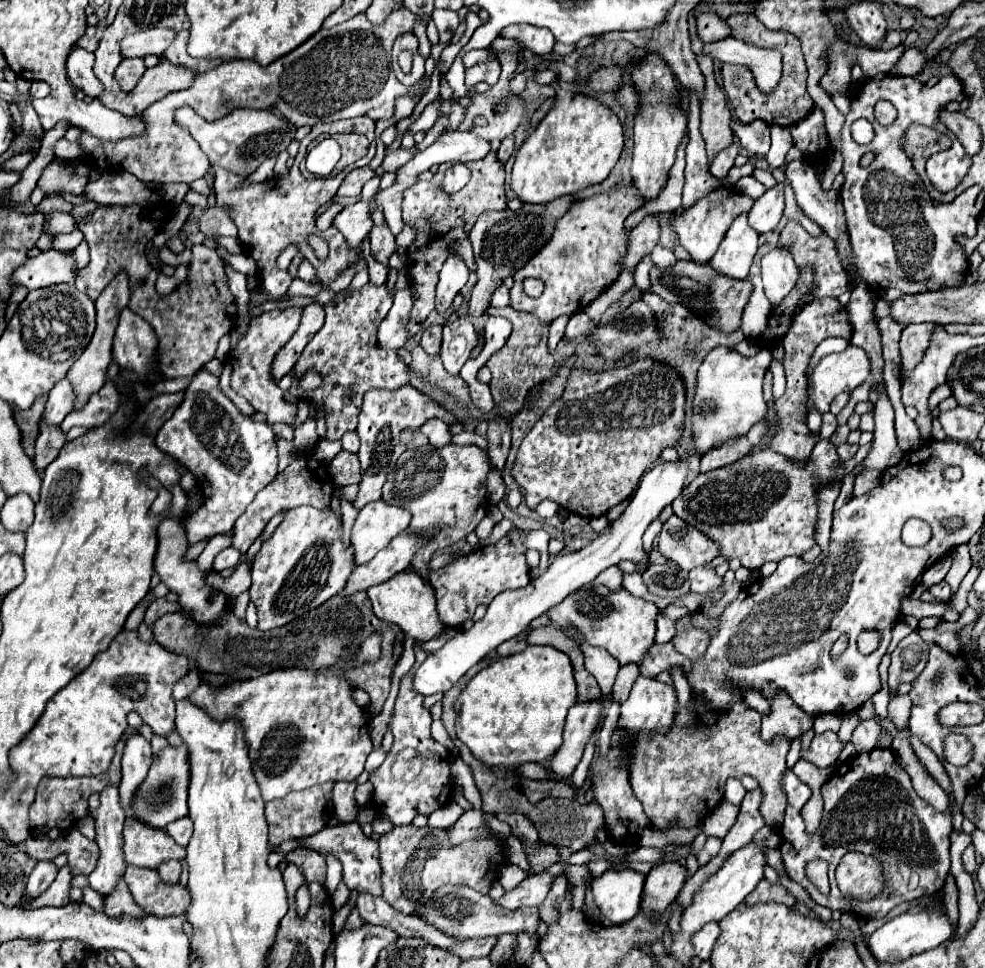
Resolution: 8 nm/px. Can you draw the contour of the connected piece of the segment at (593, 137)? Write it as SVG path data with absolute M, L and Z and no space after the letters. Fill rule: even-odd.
M555 80L551 86L556 91L557 103L555 107L545 115L545 119L539 123L539 127L531 133L531 137L521 145L521 149L515 155L513 173L511 173L511 189L523 203L549 203L563 195L575 195L577 191L601 183L607 179L615 163L619 161L619 155L623 151L623 131L617 115L601 105L597 99L589 95L571 95L569 91L563 91Z

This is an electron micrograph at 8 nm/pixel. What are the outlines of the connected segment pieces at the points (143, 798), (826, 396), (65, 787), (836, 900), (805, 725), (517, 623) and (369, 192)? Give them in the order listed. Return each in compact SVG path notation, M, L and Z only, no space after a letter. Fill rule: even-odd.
M181 745L179 749L167 747L161 751L159 759L153 761L149 775L143 781L143 787L139 787L139 799L135 799L135 807L131 807L127 815L133 815L157 829L187 815L187 747L185 745Z
M849 343L841 353L829 353L813 371L813 395L811 401L817 411L829 411L829 403L843 391L855 389L869 379L871 361L865 349Z
M127 727L127 731L123 733L123 737L119 739L119 743L115 747L117 755L115 755L115 759L113 759L113 763L111 763L111 767L109 767L109 771L105 775L83 777L83 779L79 779L79 777L65 777L65 779L63 777L45 777L45 779L41 779L41 783L37 785L35 801L29 807L29 823L31 823L31 827L37 829L37 831L41 831L43 827L49 827L49 829L51 827L59 827L61 831L67 831L67 829L73 827L75 821L83 819L89 813L89 805L87 805L89 797L93 793L101 793L109 783L115 785L115 783L121 781L121 757L123 757L123 749L125 749L127 739L133 737L133 735L137 735L137 729Z
M873 749L871 753L857 755L821 785L821 795L825 799L825 815L815 835L805 833L805 825L799 813L811 797L811 787L789 769L783 779L783 789L787 793L787 811L783 827L779 827L779 835L785 869L793 881L807 889L815 903L829 909L853 909L853 899L845 897L837 889L833 877L839 859L847 851L875 855L883 863L883 873L887 879L887 885L879 897L867 903L859 901L859 911L853 911L857 917L881 919L899 903L933 895L935 891L943 889L945 875L951 867L949 835L953 811L947 809L941 813L925 799L921 799L891 749ZM813 859L823 859L829 863L829 895L823 895L805 875L805 867Z
M777 691L771 699L771 711L763 715L761 735L763 739L773 739L781 733L793 739L811 727L813 717L803 713L803 709L799 709L785 691Z
M689 455L679 457L677 461L661 461L655 467L651 467L639 483L639 489L635 497L631 499L625 513L611 523L595 541L591 541L587 547L573 551L573 553L561 553L567 557L557 555L555 561L549 565L547 573L541 579L531 581L525 589L505 591L503 595L497 595L491 605L487 607L487 613L481 621L477 621L469 631L459 631L453 639L449 639L441 649L431 653L425 663L417 669L413 675L413 687L421 695L433 695L433 693L445 693L455 685L477 661L481 661L489 651L493 651L497 645L501 645L507 639L517 637L535 617L545 613L547 609L559 605L571 591L581 589L583 585L591 583L601 571L605 571L611 565L617 565L623 559L629 559L641 567L647 567L649 559L643 551L641 535L647 529L647 525L659 517L663 507L671 505L685 487L685 477L689 473Z
M375 176L366 182L361 191L361 201L345 206L333 219L335 227L343 234L351 249L360 246L373 226L373 221L369 216L369 201L379 190L379 185L380 176Z

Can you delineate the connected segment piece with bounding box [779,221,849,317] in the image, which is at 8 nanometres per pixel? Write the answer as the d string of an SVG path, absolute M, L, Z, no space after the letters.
M789 221L783 231L779 233L779 243L783 245L789 245L789 253L793 255L799 271L803 271L805 267L811 267L813 269L813 287L807 291L807 295L803 295L801 303L795 307L793 311L793 317L799 315L803 311L805 305L809 305L813 299L821 299L821 297L839 297L843 295L849 285L847 285L847 277L843 273L843 269L839 267L839 257L837 257L837 251L835 251L835 243L823 233L821 237L811 237L797 221Z

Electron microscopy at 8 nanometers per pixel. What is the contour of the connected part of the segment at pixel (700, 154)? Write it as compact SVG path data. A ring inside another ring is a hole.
M689 95L691 109L689 109L689 143L687 143L687 167L685 167L685 187L683 187L683 207L689 207L701 195L711 193L715 187L721 185L717 177L709 173L709 159L705 151L705 141L699 131L699 101L695 95Z

